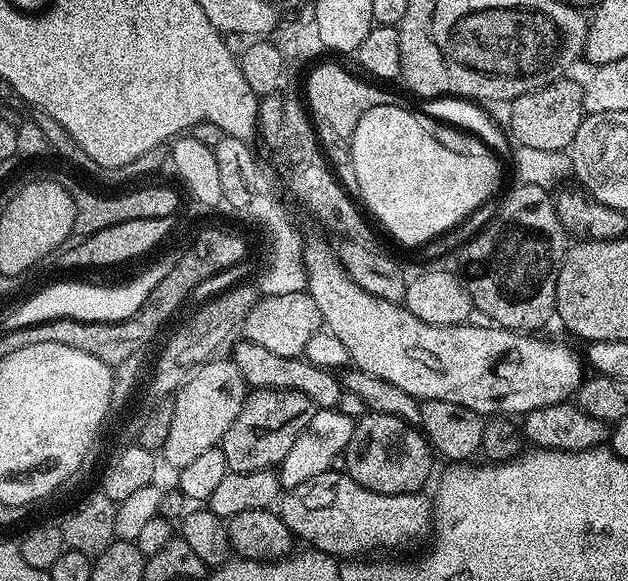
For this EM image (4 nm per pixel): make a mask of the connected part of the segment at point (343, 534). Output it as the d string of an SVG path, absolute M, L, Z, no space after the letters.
M326 470L305 484L286 491L277 503L277 513L301 542L340 560L375 556L378 550L399 550L433 530L433 502L426 493L382 494L361 488L346 472Z

